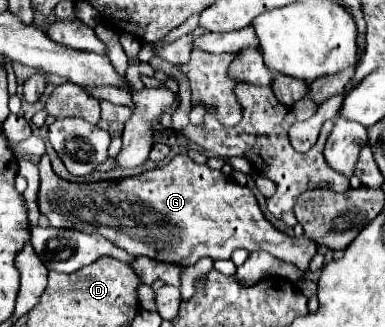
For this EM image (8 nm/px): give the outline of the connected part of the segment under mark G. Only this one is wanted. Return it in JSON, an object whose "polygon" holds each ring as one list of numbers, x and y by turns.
{"polygon":[[178,153,170,163,166,165,160,165,160,167,154,167,154,169,148,169,140,175,132,175,132,177,122,177,122,179,108,179,108,181,94,181,94,183,72,183,72,181,64,181,60,179,54,171,52,171,52,165,50,165,50,159,48,155,42,157,40,161,40,189,38,189,38,209,40,213,48,219,48,225,50,227,58,227,58,229,74,229,74,231,82,231,82,233,98,233,102,237,106,237,108,241,112,241,116,247,128,251,130,255,146,255,150,259,156,259,156,261,166,261,166,263,180,263,180,265,194,265,198,259,202,257,212,257,212,259,230,259,232,251,242,247,250,253,254,251,266,251,270,253,272,257,276,259,282,259,282,261,288,261,288,263,294,263,300,271,306,271,308,269,308,263,310,259,316,255,316,245,306,239,306,237,288,237,284,233,280,233,278,229,272,227,270,221,266,221,266,217,262,215,260,207,258,207,258,201,254,197,254,193,248,189,248,187,240,187,232,177,226,177,222,171,212,171,208,165,200,165,196,161,192,161,186,153]]}

